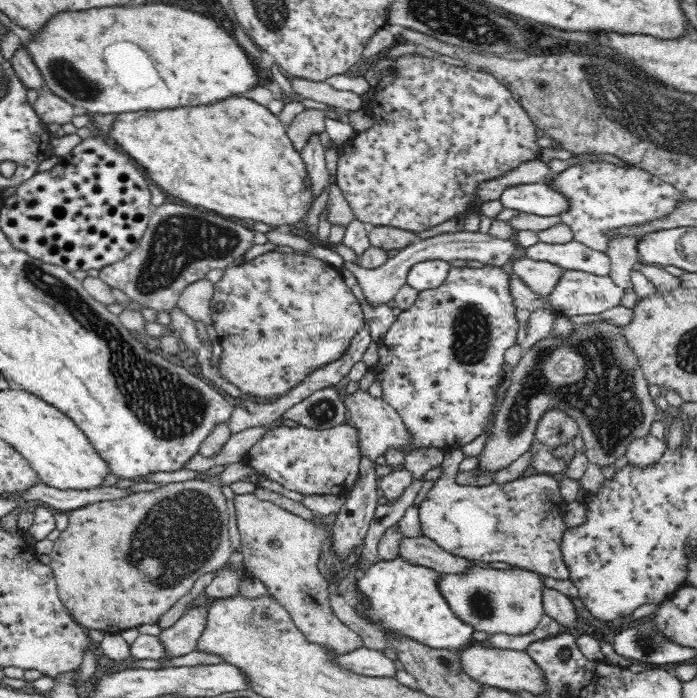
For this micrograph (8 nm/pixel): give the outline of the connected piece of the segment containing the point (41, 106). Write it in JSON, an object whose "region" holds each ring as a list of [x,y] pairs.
{"region":[[[50,89],[39,91],[33,107],[45,125],[48,123],[64,125],[70,123],[75,115],[74,106],[56,96]]]}

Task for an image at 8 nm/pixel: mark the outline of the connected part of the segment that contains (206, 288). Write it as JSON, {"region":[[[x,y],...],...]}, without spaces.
{"region":[[[200,278],[200,280],[192,282],[192,284],[186,286],[186,288],[182,291],[182,294],[179,296],[177,306],[182,308],[182,311],[184,311],[184,313],[190,316],[190,318],[192,318],[194,321],[203,322],[206,326],[212,324],[211,301],[214,287],[215,283],[207,278]]]}

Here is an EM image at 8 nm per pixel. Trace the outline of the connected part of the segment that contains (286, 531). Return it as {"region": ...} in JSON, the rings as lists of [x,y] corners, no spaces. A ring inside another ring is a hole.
{"region":[[[254,493],[236,495],[233,504],[244,568],[266,585],[268,592],[290,613],[308,642],[328,647],[337,654],[364,647],[360,636],[332,611],[328,603],[330,585],[316,567],[326,538],[326,527],[292,514],[277,504],[260,500]]]}

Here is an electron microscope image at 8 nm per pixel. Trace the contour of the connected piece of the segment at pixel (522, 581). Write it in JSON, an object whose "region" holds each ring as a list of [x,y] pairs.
{"region":[[[473,566],[462,574],[441,573],[440,592],[448,602],[452,612],[464,622],[469,622],[475,630],[490,634],[528,634],[544,616],[543,578],[518,567],[496,569]]]}

